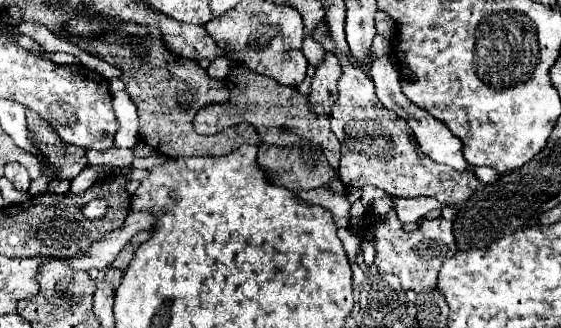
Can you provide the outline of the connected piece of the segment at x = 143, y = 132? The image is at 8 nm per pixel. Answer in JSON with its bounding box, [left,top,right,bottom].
[70,23,260,159]

